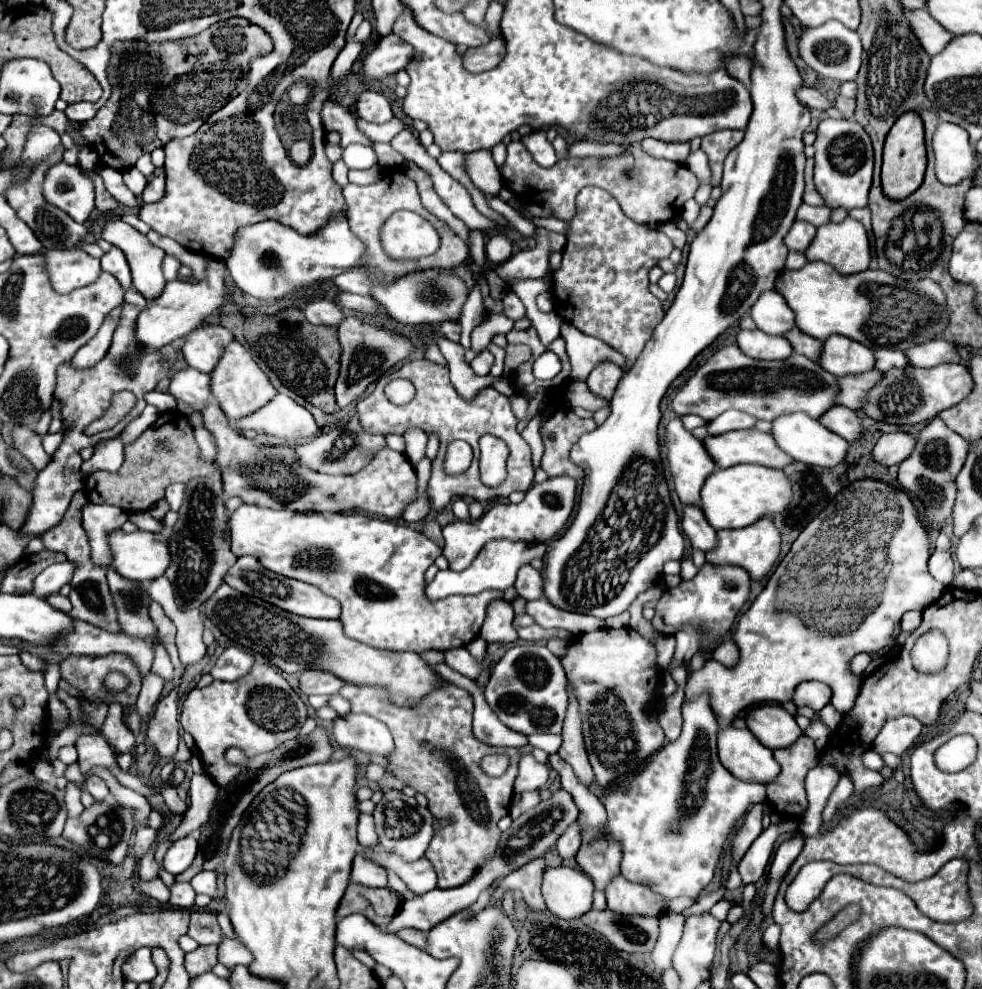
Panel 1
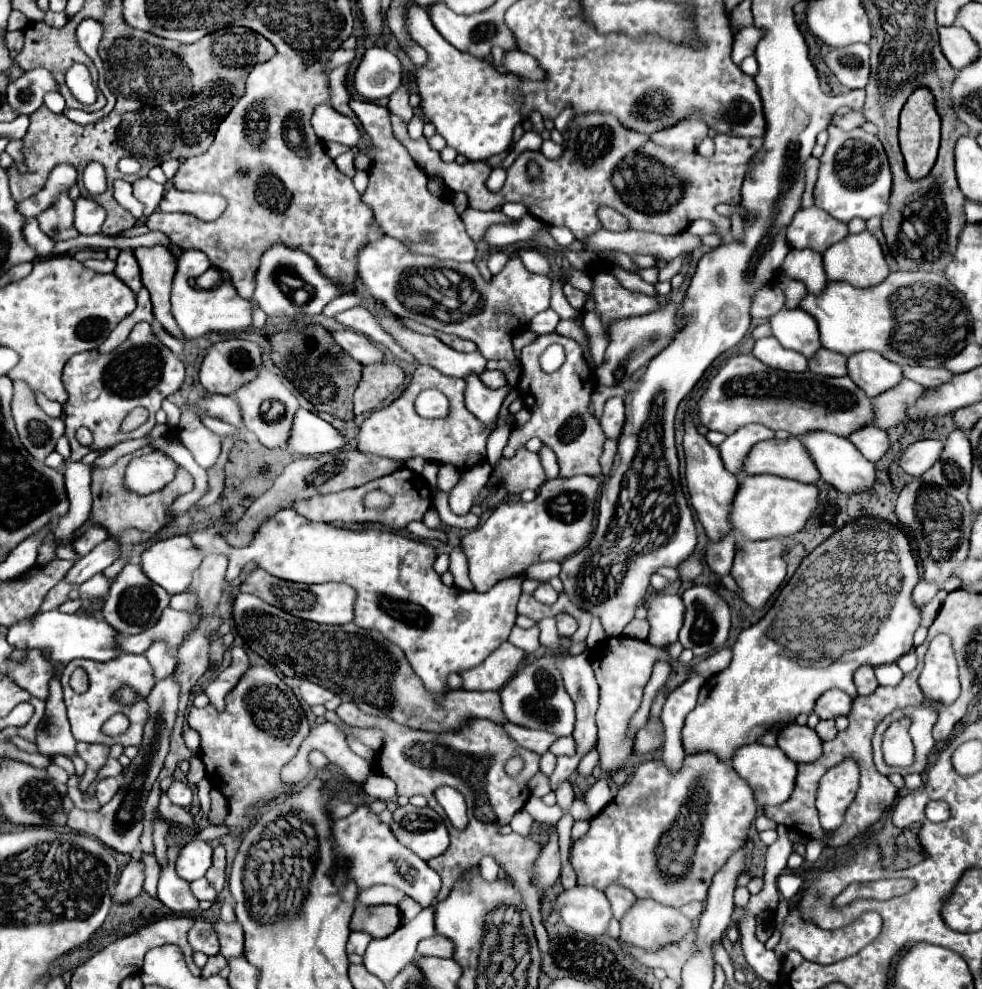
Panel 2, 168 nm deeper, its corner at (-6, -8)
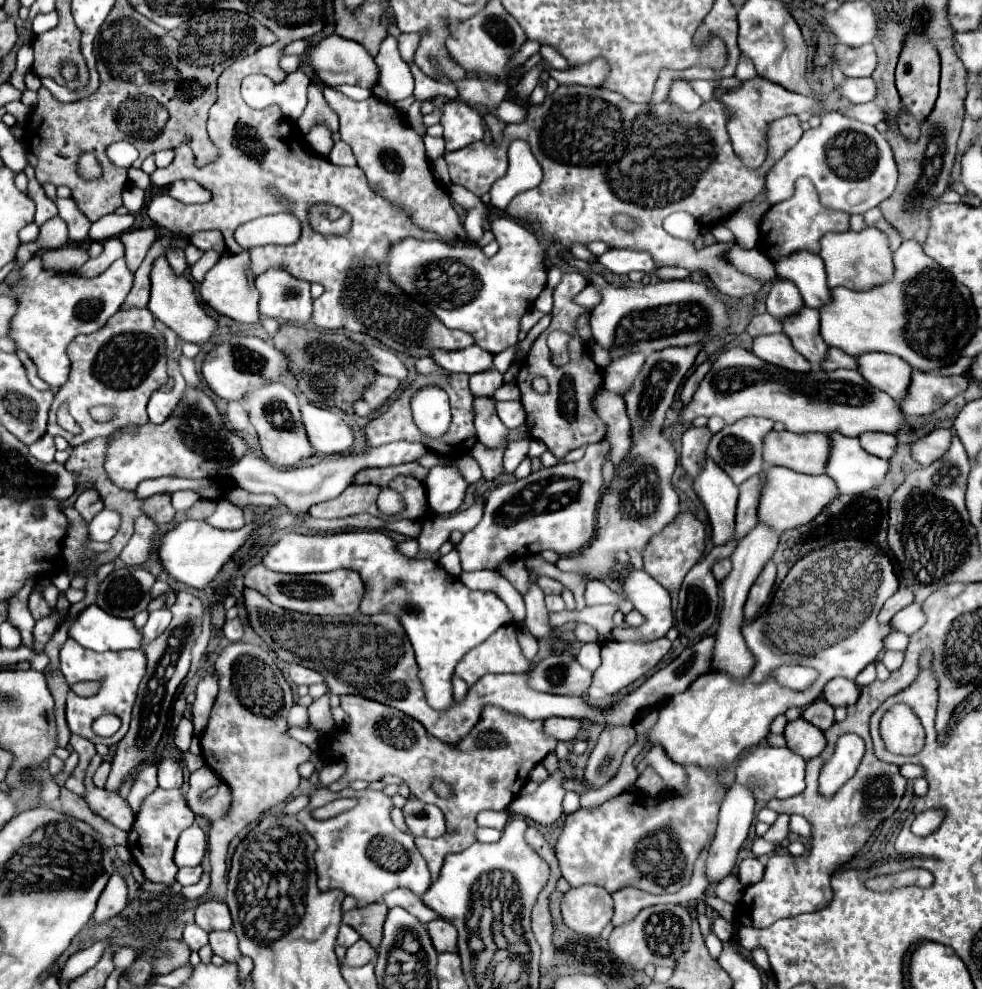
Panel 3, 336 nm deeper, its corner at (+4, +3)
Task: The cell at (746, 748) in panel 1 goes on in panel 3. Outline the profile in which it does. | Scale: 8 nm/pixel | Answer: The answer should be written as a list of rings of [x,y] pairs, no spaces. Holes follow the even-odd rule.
[[[760,742],[758,746],[752,746],[740,754],[734,782],[750,788],[754,798],[762,800],[762,802],[768,802],[772,798],[790,798],[790,796],[800,794],[806,786],[804,784],[804,766],[806,766],[804,758],[800,758],[792,750],[776,748],[776,746]]]

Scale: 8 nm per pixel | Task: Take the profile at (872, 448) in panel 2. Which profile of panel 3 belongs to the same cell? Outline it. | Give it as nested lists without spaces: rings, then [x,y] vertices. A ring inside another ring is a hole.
[[[864,432],[864,436],[858,436],[858,440],[866,452],[878,458],[890,458],[898,444],[894,434],[886,434],[886,432]]]

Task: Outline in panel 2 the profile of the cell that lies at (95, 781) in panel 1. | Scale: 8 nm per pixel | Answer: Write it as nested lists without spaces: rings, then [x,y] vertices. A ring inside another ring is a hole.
[[[104,779],[98,783],[96,799],[100,801],[100,805],[106,805],[110,801],[110,797],[114,797],[116,791],[118,791],[118,781],[116,779]]]

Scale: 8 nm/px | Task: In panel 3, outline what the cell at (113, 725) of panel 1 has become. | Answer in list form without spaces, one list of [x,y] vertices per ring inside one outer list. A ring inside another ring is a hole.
[[[96,754],[88,766],[88,772],[86,772],[86,780],[84,780],[84,786],[86,786],[86,792],[84,792],[84,800],[86,804],[90,806],[92,812],[100,814],[102,818],[106,818],[108,822],[112,822],[114,826],[118,826],[120,830],[126,830],[130,832],[132,830],[132,824],[134,824],[134,814],[130,810],[130,806],[126,804],[123,798],[120,798],[120,794],[114,794],[114,792],[108,792],[105,789],[96,788],[92,784],[92,776],[96,772],[96,768],[102,764],[102,756]]]

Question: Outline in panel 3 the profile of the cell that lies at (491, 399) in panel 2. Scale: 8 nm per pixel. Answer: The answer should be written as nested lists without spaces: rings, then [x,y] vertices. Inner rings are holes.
[[[474,396],[476,400],[476,432],[478,432],[478,442],[484,446],[496,448],[504,442],[508,428],[500,422],[496,408],[494,408],[494,398],[484,398],[484,396]]]

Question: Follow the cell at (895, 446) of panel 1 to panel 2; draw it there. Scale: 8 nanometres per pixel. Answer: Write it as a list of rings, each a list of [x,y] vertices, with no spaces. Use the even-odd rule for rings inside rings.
[[[934,439],[916,441],[906,449],[906,453],[902,453],[900,467],[910,475],[920,477],[940,459],[942,447],[944,447],[944,441],[934,441]]]

